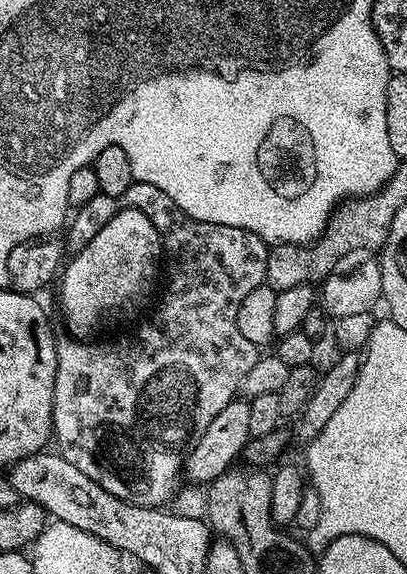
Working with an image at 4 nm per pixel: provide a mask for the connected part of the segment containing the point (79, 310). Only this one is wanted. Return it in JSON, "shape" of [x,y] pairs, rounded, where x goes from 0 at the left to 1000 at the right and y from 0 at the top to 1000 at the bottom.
{"shape":[[[300,366],[204,436],[179,444],[182,451],[160,458],[140,486],[143,523],[162,564],[187,589],[211,592],[241,568],[248,554],[280,547],[287,540],[319,540],[369,505],[369,490],[393,477],[398,413],[383,404],[373,383],[342,366]]]}

